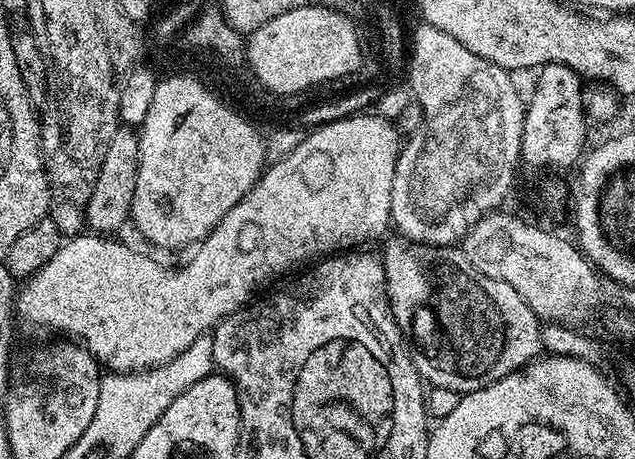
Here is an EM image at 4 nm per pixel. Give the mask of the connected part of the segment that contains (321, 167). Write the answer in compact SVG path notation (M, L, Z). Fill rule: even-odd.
M366 115L346 116L307 131L300 146L286 156L278 156L250 193L220 218L206 239L193 249L194 257L183 268L165 268L152 257L114 240L118 238L79 234L67 239L60 251L52 254L52 262L29 277L23 288L21 285L16 296L17 319L34 328L63 332L63 337L73 338L110 372L137 374L166 364L196 338L209 333L225 316L251 303L269 280L293 268L301 269L305 260L314 262L369 245L369 240L384 235L386 227L391 227L392 178L400 151L400 133L384 116Z

